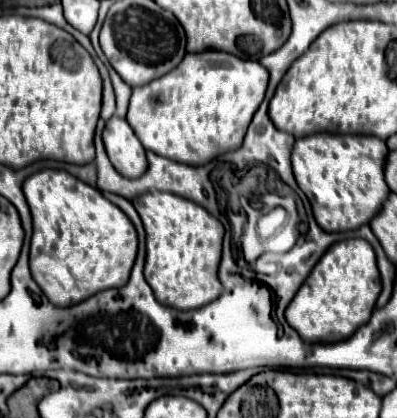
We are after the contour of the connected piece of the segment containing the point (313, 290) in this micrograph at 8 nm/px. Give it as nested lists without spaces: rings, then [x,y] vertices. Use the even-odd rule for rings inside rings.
[[[345,239],[329,247],[313,271],[307,275],[293,301],[285,309],[285,319],[299,331],[301,339],[315,341],[341,341],[347,339],[361,323],[367,323],[373,303],[381,293],[381,277],[375,263],[373,247],[365,239]]]

